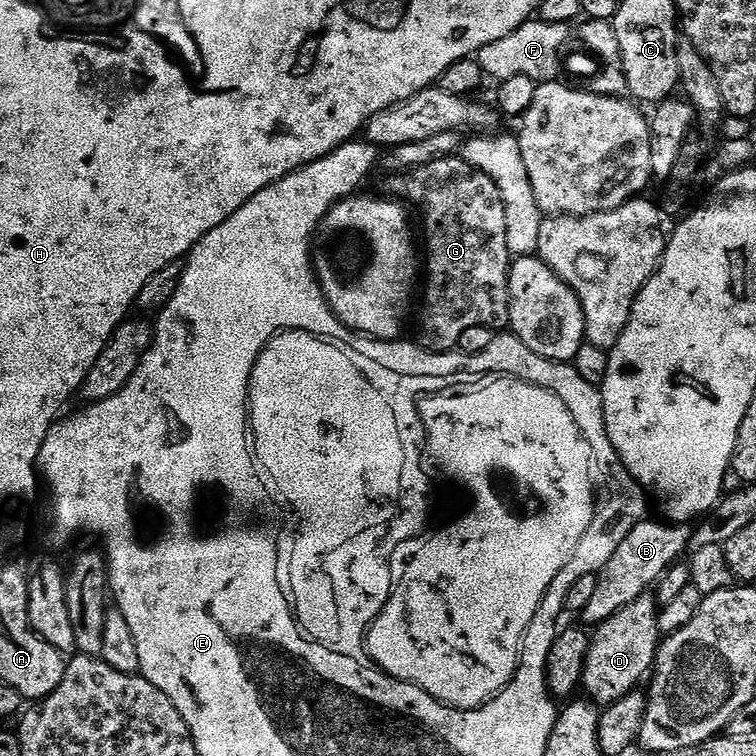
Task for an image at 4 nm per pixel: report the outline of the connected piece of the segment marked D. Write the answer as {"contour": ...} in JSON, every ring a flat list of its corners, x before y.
{"contour":[[648,594,638,597,630,602,630,606,618,610,618,614,611,616,605,624,599,625,591,633,591,638,582,688,583,691,588,691,586,696,589,701,607,706,626,698,626,694,637,691,653,671,656,650,662,639,658,626,657,601]]}

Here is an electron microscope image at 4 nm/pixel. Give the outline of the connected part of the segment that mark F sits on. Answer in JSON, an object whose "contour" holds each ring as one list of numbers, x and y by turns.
{"contour":[[539,18,528,20,518,26,514,34,506,34,506,38,490,42,490,46,479,52,478,61,483,75,488,78,493,76,493,81,496,82,519,76,537,82,555,81,562,72,562,53,565,51,564,43,568,40,568,31,570,28,566,24,551,24]]}

